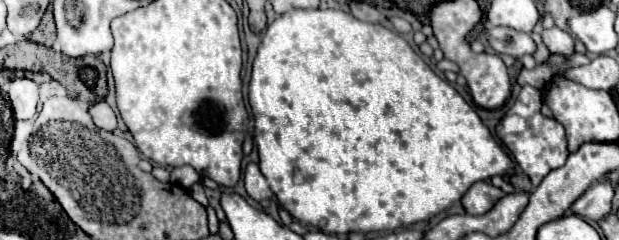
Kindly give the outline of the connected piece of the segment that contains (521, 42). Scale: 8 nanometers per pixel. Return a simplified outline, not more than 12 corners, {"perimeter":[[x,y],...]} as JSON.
{"perimeter":[[511,27],[485,29],[497,55],[535,53],[531,35]]}

